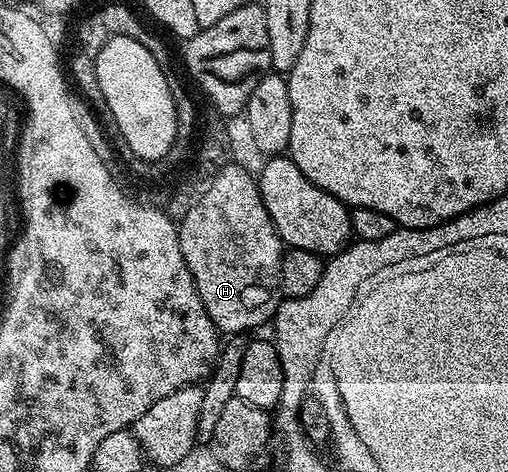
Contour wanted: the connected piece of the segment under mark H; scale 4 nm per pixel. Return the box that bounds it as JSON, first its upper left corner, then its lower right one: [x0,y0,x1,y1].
[178,163,286,335]

